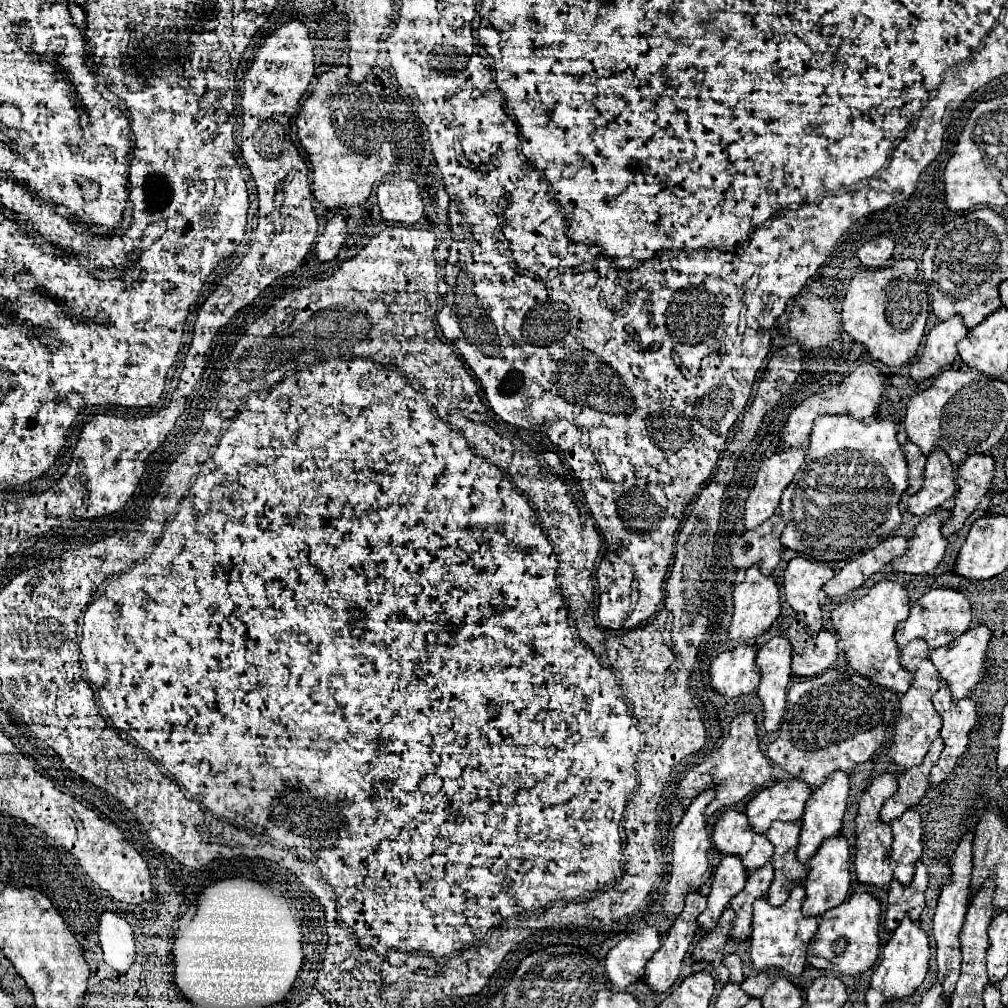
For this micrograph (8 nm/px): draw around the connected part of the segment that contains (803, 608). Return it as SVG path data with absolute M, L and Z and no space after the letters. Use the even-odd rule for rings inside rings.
M803 557L791 559L783 575L785 599L789 607L797 613L803 613L807 621L821 619L819 591L833 575L835 573L827 563Z

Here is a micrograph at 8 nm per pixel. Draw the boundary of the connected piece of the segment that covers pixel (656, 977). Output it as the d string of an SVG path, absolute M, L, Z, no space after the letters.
M689 893L689 895L685 897L685 907L683 907L683 911L679 913L679 917L675 919L675 923L671 925L669 933L663 935L659 951L653 955L653 959L651 959L651 961L647 963L647 967L645 967L645 983L653 989L653 993L665 993L665 991L669 991L671 985L677 981L679 971L681 971L683 957L685 957L685 953L687 953L687 949L689 949L689 945L691 945L691 941L693 941L693 937L695 937L695 931L697 931L697 927L699 927L699 925L697 925L697 917L699 917L699 913L703 913L705 905L707 905L707 897L703 897L701 893Z

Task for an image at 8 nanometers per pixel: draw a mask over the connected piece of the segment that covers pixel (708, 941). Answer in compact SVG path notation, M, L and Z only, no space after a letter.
M727 907L719 919L719 925L715 927L715 931L711 931L709 935L705 935L693 949L693 959L695 961L705 961L705 963L711 963L715 967L715 971L719 973L719 979L725 983L729 979L729 973L727 969L721 965L721 959L723 959L723 947L727 943L727 937L729 937L729 929L731 929L731 923L733 923L735 915L731 913L731 909Z

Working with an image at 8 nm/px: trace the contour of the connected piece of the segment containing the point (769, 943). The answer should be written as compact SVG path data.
M797 885L789 899L781 907L771 907L767 899L759 899L753 905L753 933L751 933L751 965L757 971L775 967L789 975L801 975L807 963L807 947L817 931L815 917L803 917L801 905L805 901L803 885Z

